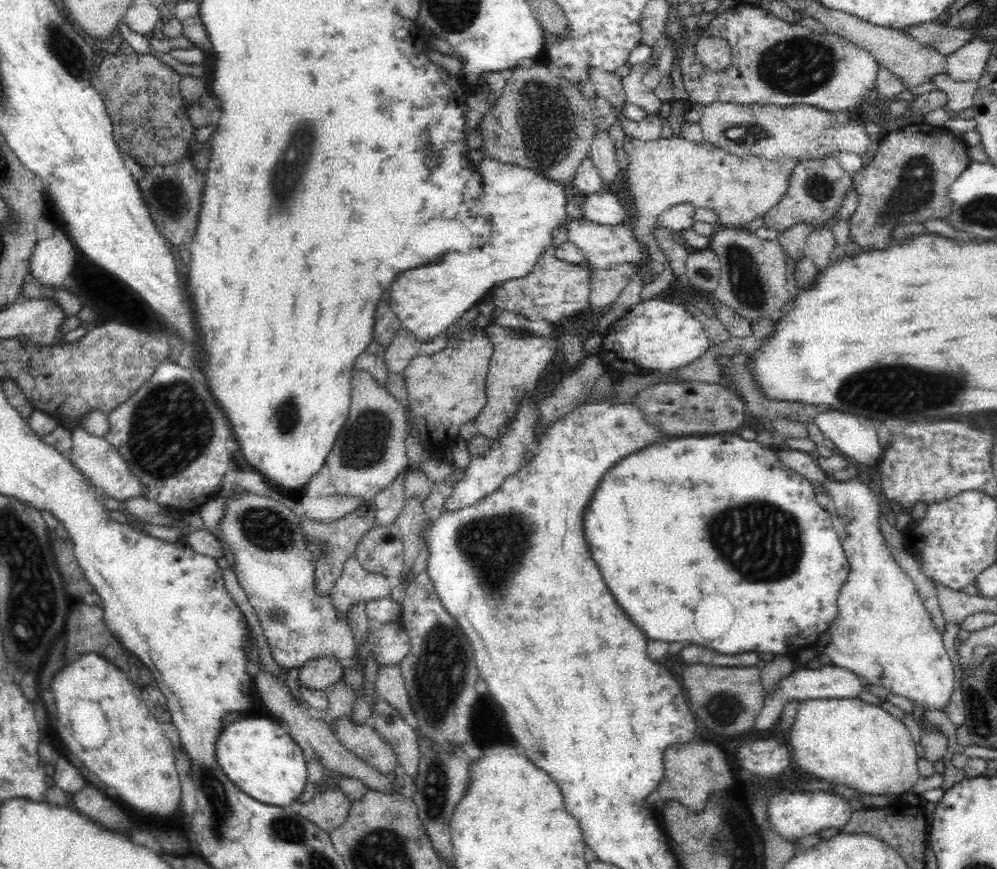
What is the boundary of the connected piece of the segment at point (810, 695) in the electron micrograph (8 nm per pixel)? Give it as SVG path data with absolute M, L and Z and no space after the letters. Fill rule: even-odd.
M834 664L820 665L819 669L799 669L795 670L786 680L778 682L778 688L772 694L765 694L764 706L757 716L757 722L753 731L762 732L773 726L782 712L784 704L792 699L854 699L861 698L862 694L868 692L866 684L860 676L848 669Z

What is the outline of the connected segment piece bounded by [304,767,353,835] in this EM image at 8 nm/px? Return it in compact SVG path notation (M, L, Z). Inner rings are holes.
M323 767L321 780L315 784L319 789L304 806L306 818L329 835L346 822L353 802L330 781L332 775Z

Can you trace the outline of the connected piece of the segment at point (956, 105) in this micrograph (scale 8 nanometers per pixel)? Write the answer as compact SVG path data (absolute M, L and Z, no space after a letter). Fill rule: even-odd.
M936 74L933 78L936 83L935 90L946 95L948 110L954 113L973 108L979 90L976 82L955 82L947 74Z

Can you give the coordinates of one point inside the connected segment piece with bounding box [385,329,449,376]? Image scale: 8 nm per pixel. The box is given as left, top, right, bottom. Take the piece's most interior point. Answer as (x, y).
(404, 347)

